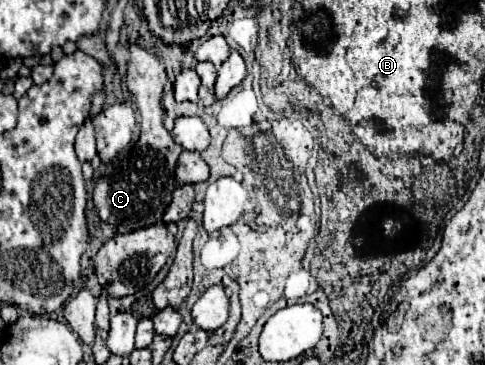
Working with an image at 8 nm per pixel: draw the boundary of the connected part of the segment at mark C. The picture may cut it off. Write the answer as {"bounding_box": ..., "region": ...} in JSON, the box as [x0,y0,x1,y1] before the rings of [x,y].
{"bounding_box":[93,44,183,232],"region":[[[129,44],[129,64],[127,64],[127,90],[135,98],[135,104],[141,114],[141,136],[133,148],[129,148],[113,166],[111,174],[101,178],[95,184],[93,202],[103,222],[115,224],[117,232],[127,232],[131,228],[141,228],[147,224],[155,224],[155,220],[163,218],[167,204],[171,202],[171,192],[175,190],[175,164],[179,152],[183,150],[173,142],[171,134],[163,126],[163,108],[161,108],[161,92],[167,82],[165,66],[159,58],[137,44]]]}

